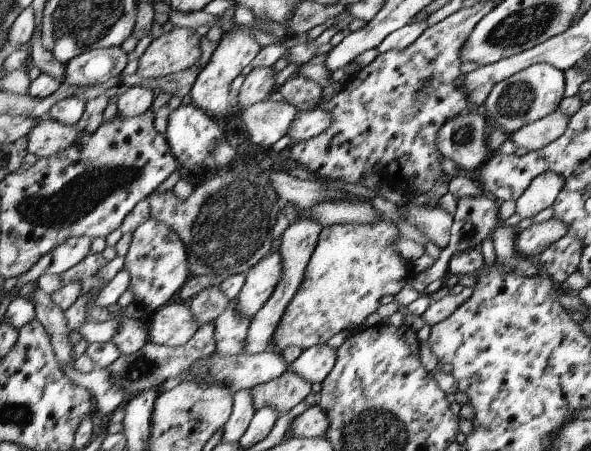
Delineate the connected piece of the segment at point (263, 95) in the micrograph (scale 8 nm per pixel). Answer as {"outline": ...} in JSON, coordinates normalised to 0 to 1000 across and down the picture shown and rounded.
{"outline":[[[430,151],[416,164],[406,204],[403,204],[403,244],[416,244],[426,231],[437,231],[443,222],[450,222],[464,200],[470,200],[464,191],[464,173],[467,164],[460,160],[460,151]]]}

